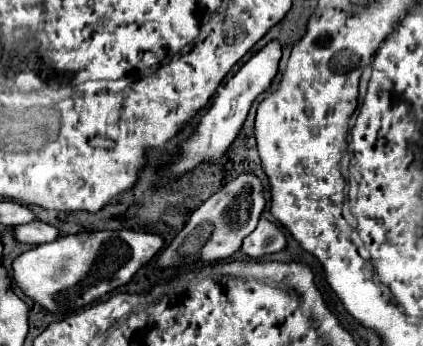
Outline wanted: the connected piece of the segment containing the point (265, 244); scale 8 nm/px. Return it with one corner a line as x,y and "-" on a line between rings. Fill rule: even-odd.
261,219
257,229
245,237
243,241
243,253
251,259
259,259
263,255
271,255
271,253
277,253
285,247
285,235
283,231
273,225
271,221
267,219

